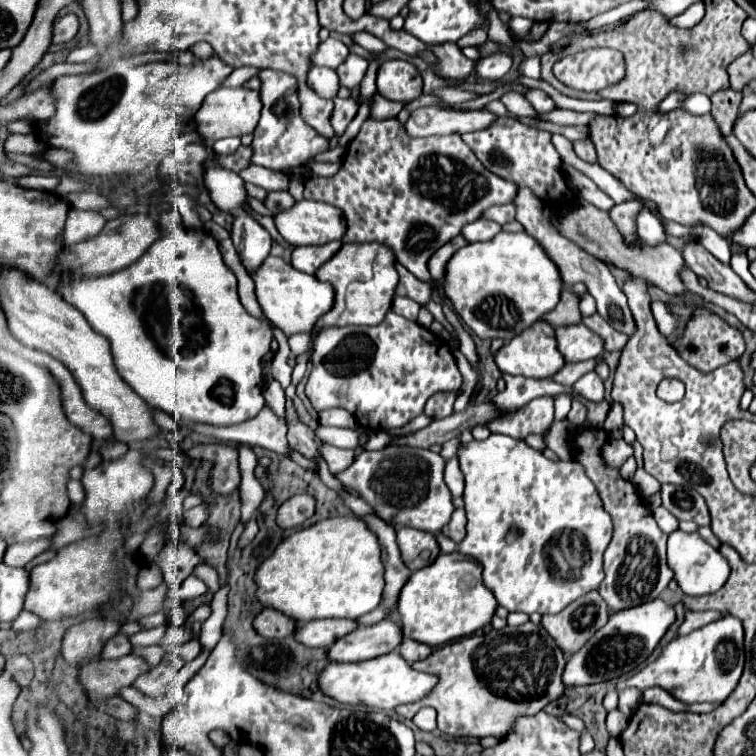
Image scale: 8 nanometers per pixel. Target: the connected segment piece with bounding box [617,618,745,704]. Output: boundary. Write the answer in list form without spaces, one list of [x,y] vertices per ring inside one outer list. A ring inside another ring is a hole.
[[[723,618],[711,622],[687,636],[679,636],[671,640],[663,654],[643,668],[641,672],[633,674],[627,680],[617,684],[617,690],[623,688],[639,688],[647,690],[653,686],[661,686],[669,690],[677,700],[685,704],[695,702],[723,702],[737,688],[741,672],[745,666],[745,650],[743,650],[743,624],[737,618]]]

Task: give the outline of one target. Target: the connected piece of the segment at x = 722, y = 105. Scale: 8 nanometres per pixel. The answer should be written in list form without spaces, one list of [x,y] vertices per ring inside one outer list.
[[[731,88],[721,90],[711,96],[713,102],[713,118],[717,120],[717,126],[721,132],[733,132],[733,120],[737,118],[737,110],[741,104],[741,92],[735,92]]]

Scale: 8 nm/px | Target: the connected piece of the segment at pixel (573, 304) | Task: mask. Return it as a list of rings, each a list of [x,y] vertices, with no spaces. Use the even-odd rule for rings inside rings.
[[[565,288],[561,292],[561,304],[557,304],[557,308],[553,312],[549,312],[549,316],[543,316],[543,320],[547,320],[551,326],[571,326],[581,322],[581,312],[579,312],[579,296],[573,294],[571,288]]]

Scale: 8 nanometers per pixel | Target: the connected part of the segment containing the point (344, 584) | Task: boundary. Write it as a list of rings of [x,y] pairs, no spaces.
[[[345,514],[321,520],[309,528],[297,530],[289,538],[285,538],[269,558],[259,566],[255,574],[255,582],[259,586],[257,596],[261,604],[273,606],[283,614],[295,618],[299,624],[317,620],[317,618],[359,618],[371,610],[375,610],[381,602],[381,594],[385,588],[383,580],[385,568],[381,562],[381,548],[377,534],[365,524],[361,516]]]

